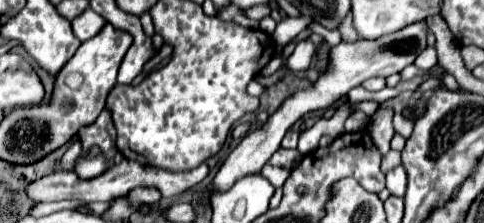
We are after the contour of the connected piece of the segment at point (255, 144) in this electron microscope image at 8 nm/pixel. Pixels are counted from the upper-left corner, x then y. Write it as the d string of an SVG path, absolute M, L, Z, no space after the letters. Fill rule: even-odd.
M415 23L403 29L403 33L395 33L397 37L403 35L403 39L393 39L393 35L383 35L379 39L359 39L355 43L345 43L341 41L335 47L329 47L329 63L325 67L325 71L319 75L319 79L303 89L293 93L269 119L265 125L257 127L255 131L247 133L241 143L229 153L229 157L225 159L225 163L221 165L217 177L213 179L213 183L207 187L203 199L209 201L211 195L211 187L223 187L223 191L227 187L231 187L231 183L235 183L235 179L239 179L241 175L251 175L263 169L263 165L271 159L271 155L279 149L283 135L299 121L303 119L307 113L311 111L319 111L319 109L329 109L333 107L339 99L345 99L347 93L361 85L363 81L371 79L371 77L389 77L393 73L401 73L407 65L411 65L415 61L415 57L427 47L425 35L427 35L427 25L425 23ZM395 41L395 43L393 43ZM401 41L401 43L397 43Z

